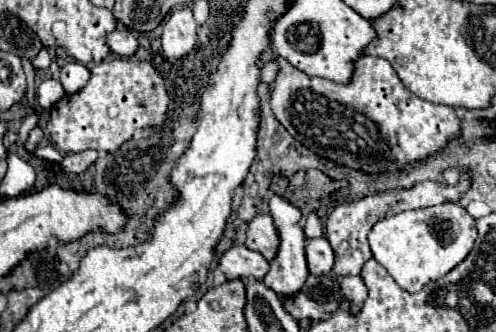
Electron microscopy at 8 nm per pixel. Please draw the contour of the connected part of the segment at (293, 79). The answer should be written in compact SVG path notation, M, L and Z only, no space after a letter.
M364 55L356 61L356 71L352 83L348 85L338 85L322 77L310 77L280 59L280 73L272 85L270 105L276 119L300 145L328 161L368 175L402 171L408 163L424 161L430 155L436 155L446 149L450 141L460 139L460 117L452 107L434 105L416 97L408 87L404 87L398 73L386 59L370 55Z

